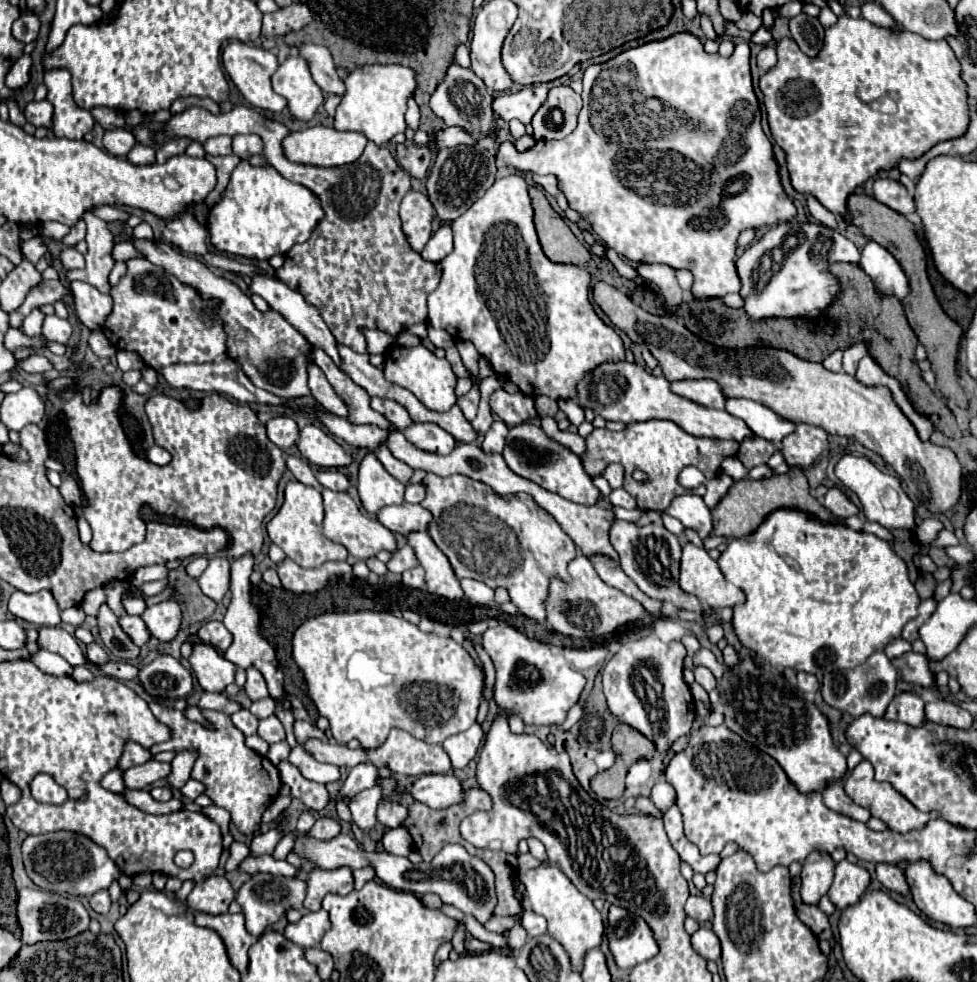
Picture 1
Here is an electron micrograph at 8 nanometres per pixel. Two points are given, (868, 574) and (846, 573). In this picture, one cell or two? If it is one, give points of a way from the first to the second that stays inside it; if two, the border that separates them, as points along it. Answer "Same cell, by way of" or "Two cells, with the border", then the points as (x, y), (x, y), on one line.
Same cell, by way of (860, 569)

